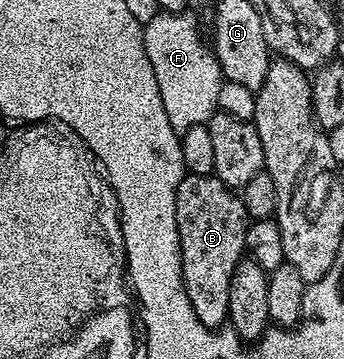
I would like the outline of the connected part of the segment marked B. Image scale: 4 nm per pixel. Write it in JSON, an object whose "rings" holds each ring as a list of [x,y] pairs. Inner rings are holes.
{"rings":[[[186,173],[175,196],[175,220],[179,228],[181,267],[187,300],[191,300],[191,308],[195,308],[195,316],[199,316],[203,325],[210,328],[224,327],[229,316],[231,276],[246,253],[245,237],[251,219],[245,210],[245,202],[240,193],[224,186],[213,174]]]}

